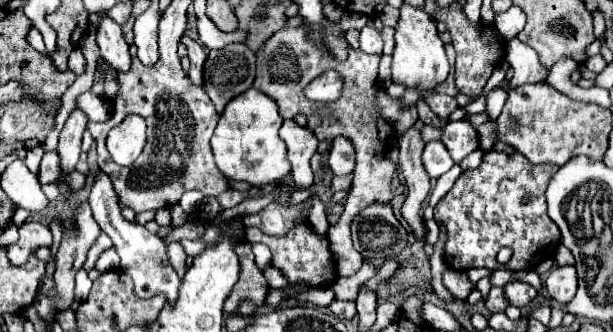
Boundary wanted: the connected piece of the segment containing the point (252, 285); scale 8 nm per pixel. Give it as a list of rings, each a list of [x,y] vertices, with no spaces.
[[[242,242],[236,246],[238,258],[240,258],[240,280],[234,286],[232,294],[228,296],[226,304],[224,304],[224,314],[230,316],[238,316],[238,306],[242,302],[254,302],[256,306],[262,306],[266,300],[266,294],[270,290],[270,286],[266,284],[264,272],[256,266],[254,262],[254,254],[250,248],[250,242]]]

